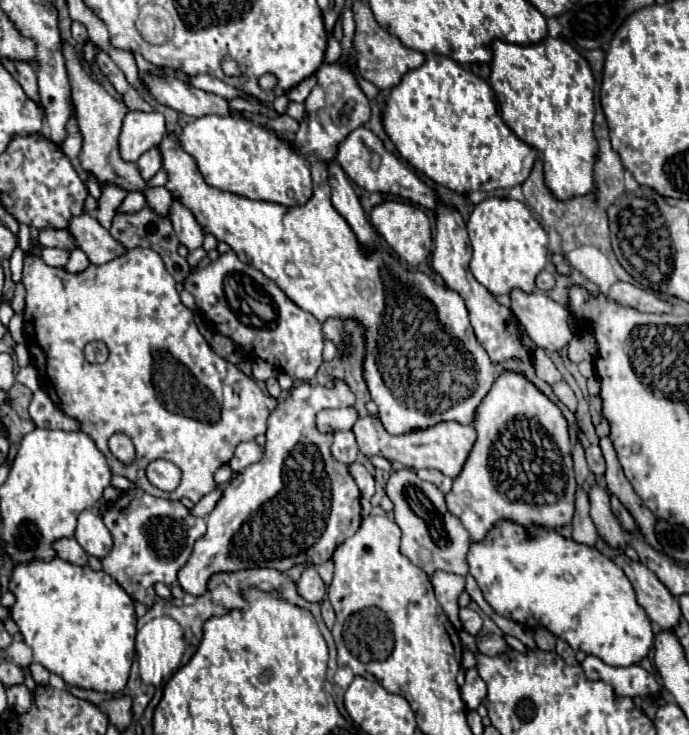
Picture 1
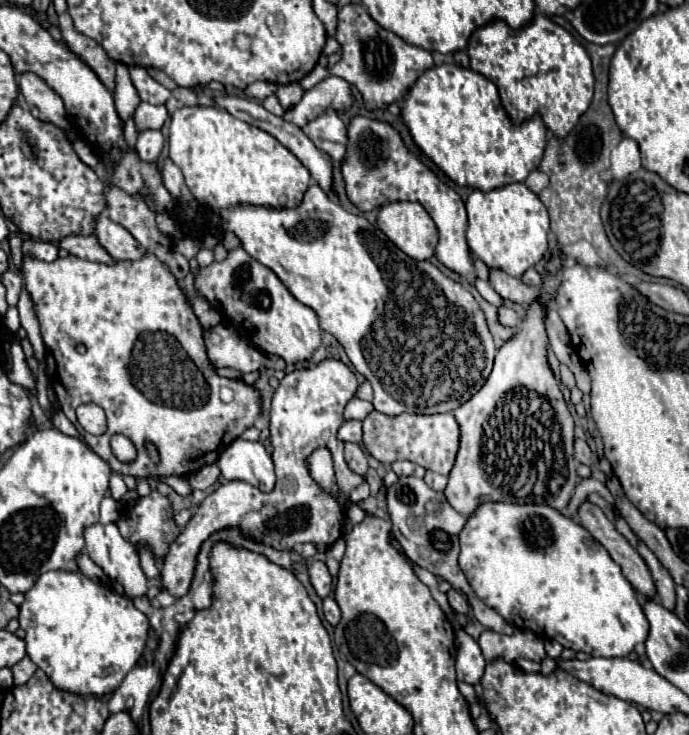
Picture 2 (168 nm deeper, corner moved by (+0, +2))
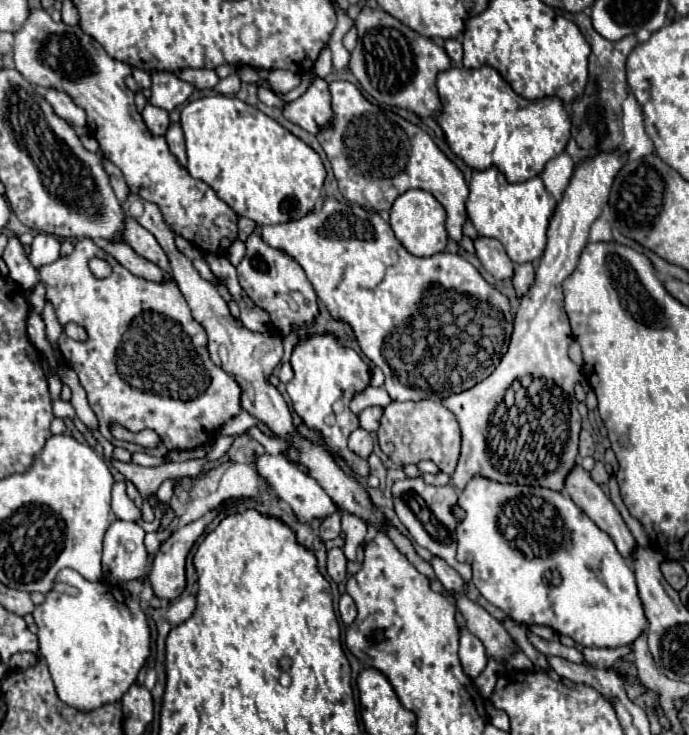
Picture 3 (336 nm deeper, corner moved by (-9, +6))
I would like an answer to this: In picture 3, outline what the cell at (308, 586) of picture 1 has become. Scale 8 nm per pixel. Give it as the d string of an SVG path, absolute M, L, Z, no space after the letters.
M334 547L328 551L328 573L336 583L340 583L346 577L346 563L348 559L344 557L342 549Z

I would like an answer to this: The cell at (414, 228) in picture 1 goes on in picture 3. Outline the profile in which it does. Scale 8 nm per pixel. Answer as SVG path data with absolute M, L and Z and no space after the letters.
M410 189L402 193L390 211L390 225L396 233L396 239L404 245L406 251L410 251L416 257L430 257L446 249L448 233L446 233L446 211L444 207L434 199L432 193L422 189Z

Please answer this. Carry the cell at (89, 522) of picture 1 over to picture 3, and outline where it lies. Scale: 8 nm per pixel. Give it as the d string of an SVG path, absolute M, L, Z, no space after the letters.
M116 521L108 527L104 535L104 553L102 553L102 567L110 583L122 583L130 579L138 579L146 575L148 553L144 547L144 529L138 523Z

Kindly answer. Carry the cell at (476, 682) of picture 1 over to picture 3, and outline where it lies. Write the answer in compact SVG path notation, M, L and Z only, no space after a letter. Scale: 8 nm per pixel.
M462 629L462 633L460 633L458 657L460 657L464 673L468 677L472 677L472 679L476 679L482 673L482 669L486 667L486 663L488 663L482 641L478 637L474 637L468 629Z

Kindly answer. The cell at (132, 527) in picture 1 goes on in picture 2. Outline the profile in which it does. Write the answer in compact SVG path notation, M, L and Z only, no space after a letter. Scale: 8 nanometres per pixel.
M151 491L147 497L139 497L135 505L129 505L121 513L121 517L117 521L117 527L119 527L121 535L125 537L125 541L135 545L137 549L143 543L153 553L157 563L161 563L165 559L165 553L169 551L169 545L177 539L177 533L181 533L181 527L175 523L175 515L173 515L169 499L165 495L161 495L159 491Z

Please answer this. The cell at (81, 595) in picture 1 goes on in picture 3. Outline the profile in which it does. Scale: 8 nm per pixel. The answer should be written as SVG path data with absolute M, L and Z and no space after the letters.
M62 569L56 577L60 583L72 585L78 593L56 593L50 591L46 595L46 601L42 605L36 605L34 609L34 621L38 625L38 641L44 661L48 663L54 687L58 697L74 707L82 709L82 713L88 713L90 709L98 709L106 703L118 703L126 689L136 681L138 671L142 669L146 657L150 655L150 627L146 621L144 611L140 609L138 601L132 601L124 597L118 589L108 585L106 581L86 581L82 575L78 575L72 569Z

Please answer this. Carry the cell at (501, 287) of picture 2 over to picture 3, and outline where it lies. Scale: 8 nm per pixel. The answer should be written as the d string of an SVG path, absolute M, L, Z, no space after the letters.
M478 235L474 239L474 249L476 249L476 257L480 259L480 263L488 273L492 273L496 279L512 279L514 263L506 255L500 241Z

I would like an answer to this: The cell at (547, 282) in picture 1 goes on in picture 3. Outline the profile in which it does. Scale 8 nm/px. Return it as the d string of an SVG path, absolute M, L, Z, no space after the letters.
M522 263L522 265L516 265L514 267L514 277L512 277L512 283L514 283L514 289L518 293L518 297L524 297L528 287L532 285L534 281L534 267L530 263Z

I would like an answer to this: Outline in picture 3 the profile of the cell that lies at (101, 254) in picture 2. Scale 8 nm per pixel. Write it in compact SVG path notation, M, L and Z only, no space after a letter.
M118 241L118 243L108 243L106 245L106 251L110 255L114 255L120 265L124 265L130 273L138 275L138 277L144 277L148 281L154 281L154 283L166 283L166 281L174 281L174 277L168 273L168 271L162 271L158 265L146 261L144 257L140 257L130 245L126 245L124 241Z

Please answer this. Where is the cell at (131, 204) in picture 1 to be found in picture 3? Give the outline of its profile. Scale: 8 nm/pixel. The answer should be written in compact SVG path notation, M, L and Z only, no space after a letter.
M208 95L184 105L180 125L186 137L188 173L194 179L206 181L218 193L218 197L226 201L240 217L248 217L258 225L278 225L304 217L320 201L322 185L326 179L326 169L320 155L260 109L236 97Z

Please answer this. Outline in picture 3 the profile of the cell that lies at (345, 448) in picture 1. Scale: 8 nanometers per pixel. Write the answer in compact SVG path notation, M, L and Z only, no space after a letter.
M366 407L358 419L360 419L360 427L364 427L366 431L374 433L380 425L380 417L382 417L382 407Z

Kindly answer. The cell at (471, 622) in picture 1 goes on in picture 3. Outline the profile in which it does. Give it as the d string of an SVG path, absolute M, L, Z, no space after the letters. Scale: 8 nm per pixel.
M432 555L432 567L434 567L434 571L436 571L436 577L440 579L440 583L444 585L444 589L448 589L448 591L454 591L454 593L464 593L464 581L462 581L462 577L450 567L450 565L446 565L446 561L442 561L440 557L434 557Z

